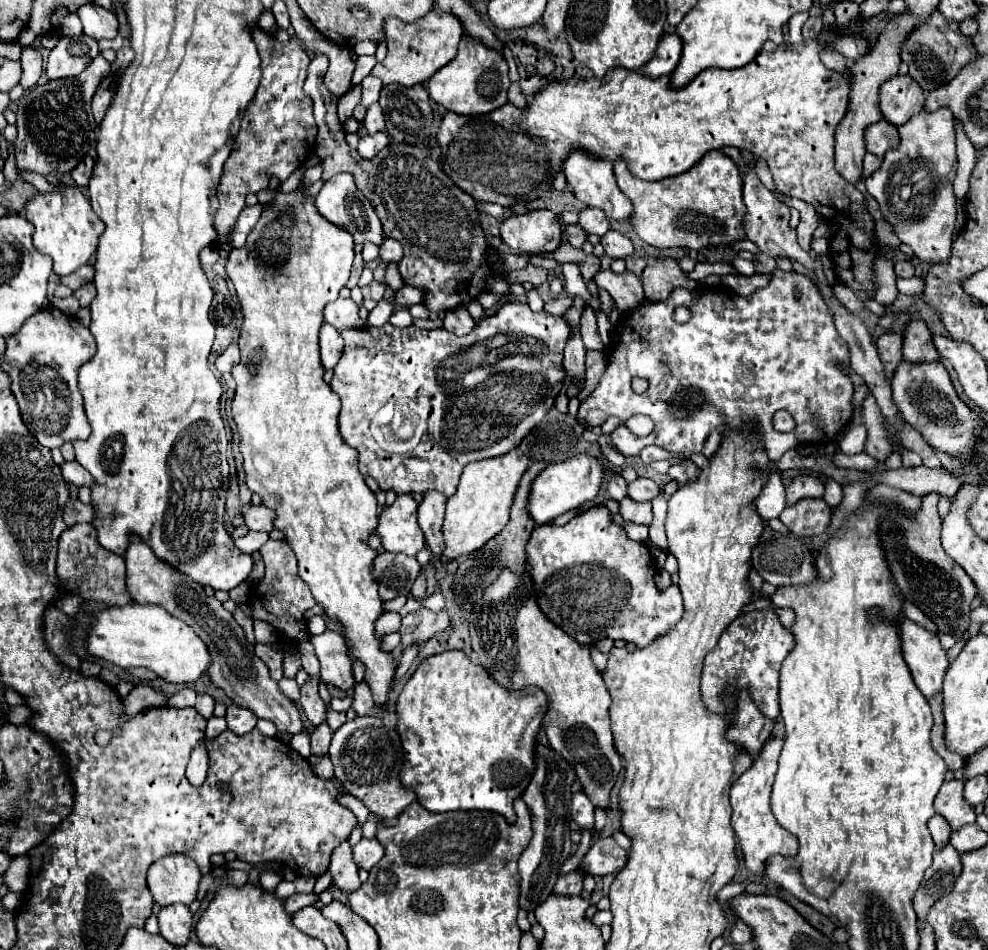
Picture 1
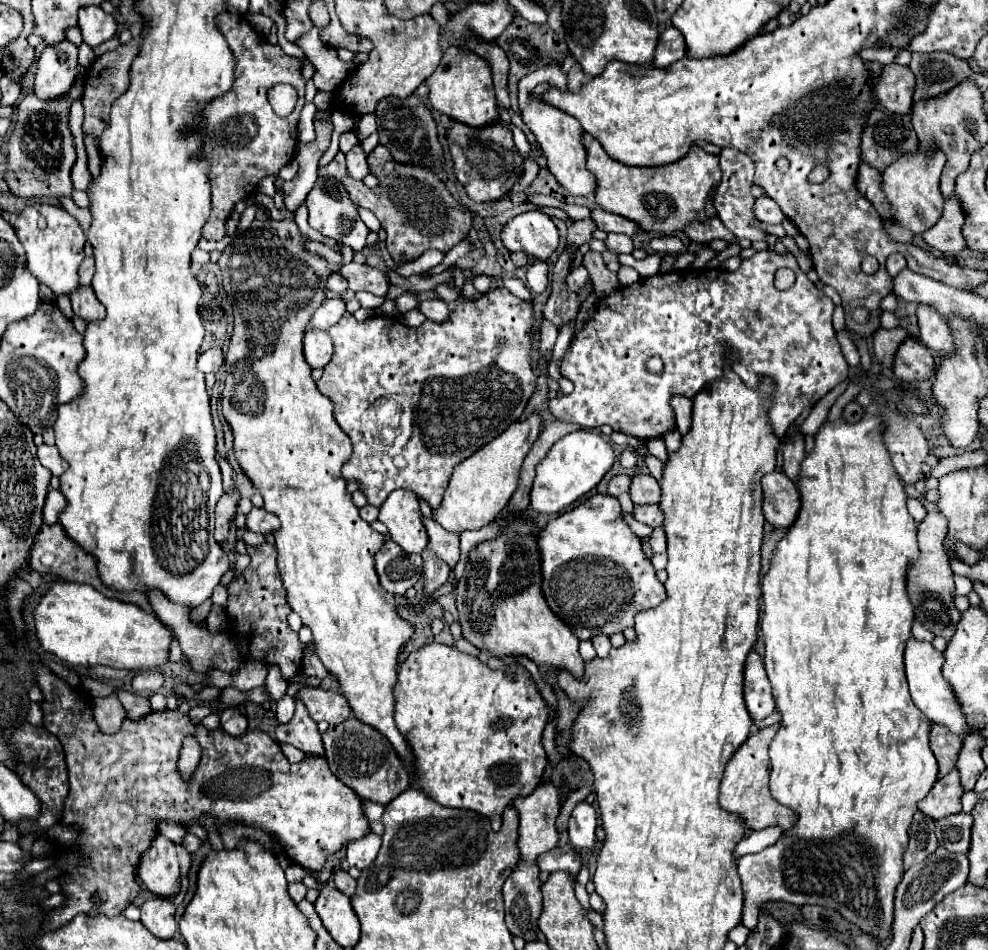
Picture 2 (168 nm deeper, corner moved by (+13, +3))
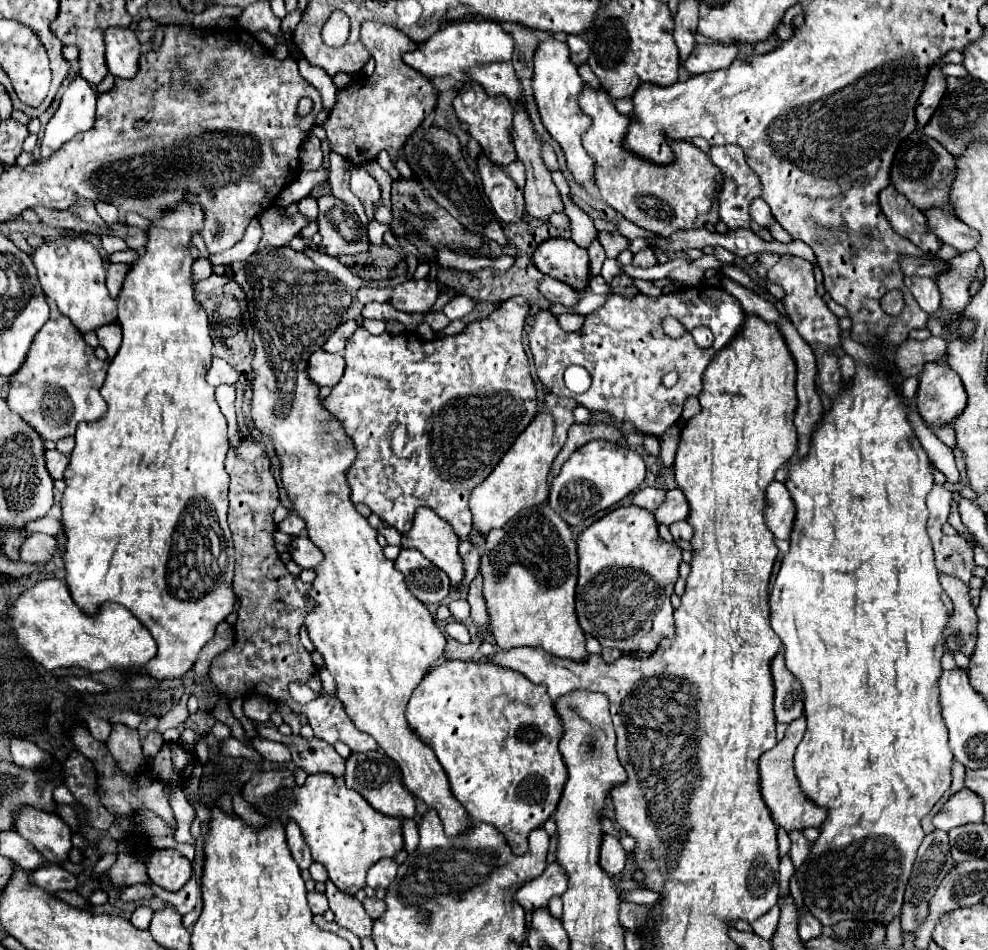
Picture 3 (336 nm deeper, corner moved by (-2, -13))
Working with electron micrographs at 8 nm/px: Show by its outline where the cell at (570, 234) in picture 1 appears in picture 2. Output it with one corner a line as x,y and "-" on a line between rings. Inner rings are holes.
576,220
570,228
568,228
568,244
578,244
582,246
584,242
592,240
592,232
596,230
596,224
592,224
592,220

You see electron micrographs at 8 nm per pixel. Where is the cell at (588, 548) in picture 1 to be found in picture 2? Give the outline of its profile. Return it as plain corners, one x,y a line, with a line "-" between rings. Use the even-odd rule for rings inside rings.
594,494
580,506
568,510
566,514
548,522
548,526
540,532
540,554
542,554
542,590
548,606
562,622
566,622
580,640
590,640
598,634
616,634
634,626
636,612
654,608
660,600
666,598
666,590
662,582
656,578
656,570
652,562
646,558
642,550
642,540
630,530
630,526
622,518
622,508
618,498
608,494
-
614,568
620,568
624,576
612,574

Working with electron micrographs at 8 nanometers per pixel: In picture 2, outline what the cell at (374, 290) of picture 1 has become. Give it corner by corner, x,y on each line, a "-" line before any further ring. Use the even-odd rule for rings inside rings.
344,264
340,274
348,280
350,290
358,292
358,290
368,290
376,296
386,296
388,292
388,278
384,272
380,272
378,268
372,268
368,264

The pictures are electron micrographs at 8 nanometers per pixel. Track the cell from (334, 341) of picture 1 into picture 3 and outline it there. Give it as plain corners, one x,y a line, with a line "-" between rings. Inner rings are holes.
317,350
309,358
307,372
315,384
335,386
345,372
345,358
341,354
329,354
325,350

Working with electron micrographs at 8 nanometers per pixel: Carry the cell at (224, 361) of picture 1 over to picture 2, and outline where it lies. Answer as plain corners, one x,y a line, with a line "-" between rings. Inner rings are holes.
212,348
198,356
198,370
202,372
218,372
222,364
224,364
224,354
220,348

